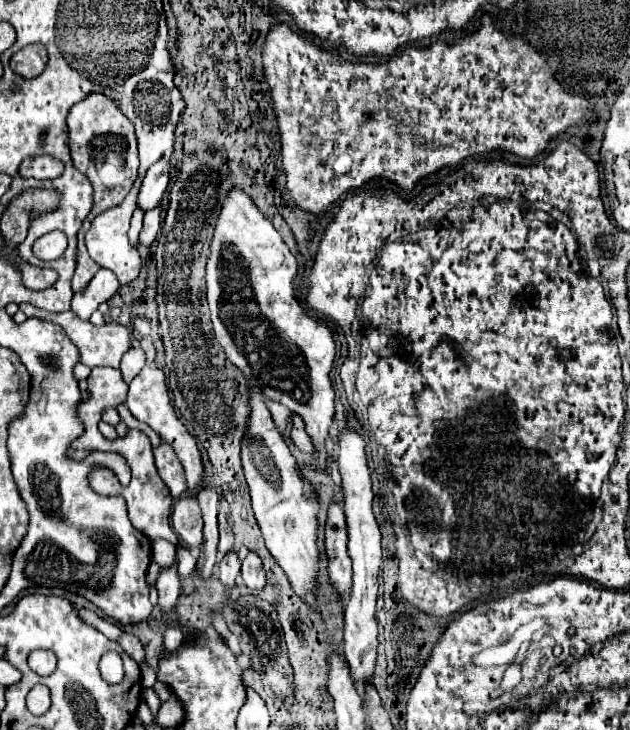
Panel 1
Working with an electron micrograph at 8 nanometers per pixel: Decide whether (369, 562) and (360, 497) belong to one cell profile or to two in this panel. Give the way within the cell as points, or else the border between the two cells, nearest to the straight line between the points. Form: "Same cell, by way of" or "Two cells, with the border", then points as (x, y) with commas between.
Same cell, by way of (368, 530)

